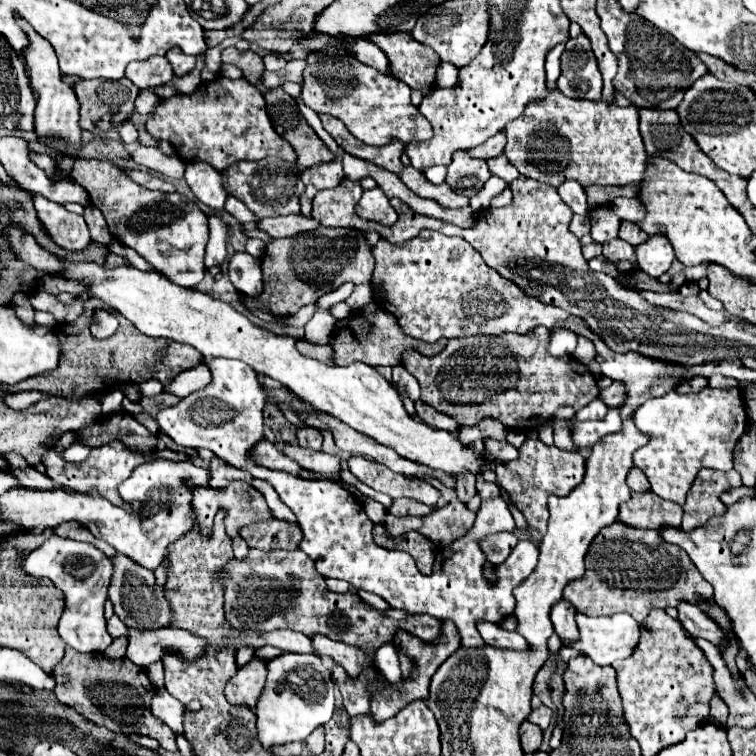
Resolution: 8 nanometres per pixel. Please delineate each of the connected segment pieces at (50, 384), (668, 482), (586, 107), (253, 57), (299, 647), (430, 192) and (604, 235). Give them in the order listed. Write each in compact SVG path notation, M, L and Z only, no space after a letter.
M91 299L85 303L85 311L75 319L75 323L69 325L57 325L55 335L59 337L61 353L59 367L51 373L43 373L39 377L29 377L27 381L19 381L19 385L9 385L9 391L27 391L35 389L49 395L61 395L61 397L87 397L87 395L103 395L117 387L117 375L119 385L133 383L131 379L157 379L163 387L167 387L181 371L197 367L203 359L199 357L199 351L191 349L189 345L179 345L175 341L163 341L161 337L147 337L139 333L129 321L121 321L115 335L109 339L95 339L89 331L89 321L93 315Z
M705 387L699 393L685 395L671 391L663 397L645 401L643 405L639 405L639 409L635 409L631 419L637 429L641 429L641 433L649 435L649 443L633 453L633 463L647 475L653 493L683 505L685 493L689 491L699 469L733 469L735 445L749 425L745 399L741 393L743 387Z
M549 89L547 97L527 105L521 117L507 123L505 127L507 145L505 155L517 167L517 171L529 179L543 181L545 185L557 187L569 179L579 185L637 185L645 173L645 147L639 135L639 113L635 105L619 107L607 105L607 101L583 101L571 99L559 93L559 89Z
M227 47L227 49L223 49L223 55L221 57L223 57L223 63L231 63L231 65L243 69L243 77L249 83L257 85L261 89L261 93L267 91L259 83L259 77L261 77L261 73L263 73L265 67L263 67L263 61L261 61L261 57L257 53L253 53L253 51L239 51L235 47Z
M275 629L271 633L261 633L267 645L279 647L285 653L315 653L311 639L303 637L303 633L295 633L291 629Z
M419 179L419 181L421 181L421 183L419 183L419 189L417 189L417 187L413 189L417 195L427 197L427 199L435 199L435 201L439 201L443 207L449 207L449 209L463 209L463 207L467 207L467 197L455 193L447 183L443 183L443 185L433 185L433 183L429 183L427 179Z
M597 207L589 213L589 221L591 221L591 237L597 243L609 243L611 239L617 237L619 231L619 217L613 213L611 207Z

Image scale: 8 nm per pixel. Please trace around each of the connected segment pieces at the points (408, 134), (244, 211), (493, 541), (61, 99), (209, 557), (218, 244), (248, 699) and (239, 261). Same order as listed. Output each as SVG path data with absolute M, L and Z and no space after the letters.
M341 37L331 39L331 45L323 53L307 55L307 69L303 71L301 99L315 113L327 113L345 123L345 127L367 145L385 145L391 139L399 139L405 145L413 141L431 139L433 131L429 121L411 103L411 87L403 85L397 77L379 73L369 65L363 65L343 49Z
M227 195L227 203L225 203L225 209L231 213L231 215L235 215L241 223L249 223L249 221L257 221L255 219L255 215L237 199L237 197L231 197L231 195Z
M495 533L495 535L489 535L481 541L481 547L483 547L483 553L487 555L487 559L495 565L503 563L507 559L507 555L511 553L511 549L517 545L517 537L515 533Z
M15 13L15 21L27 33L29 45L23 49L23 57L25 57L31 87L39 95L37 97L37 109L35 109L35 131L39 133L39 139L61 137L61 139L69 141L67 149L55 151L57 155L63 155L65 159L57 161L59 173L53 177L53 179L67 179L67 175L71 171L71 163L73 163L73 159L69 159L69 157L75 153L77 147L81 147L81 129L79 129L79 123L77 123L79 121L79 101L75 97L73 87L63 81L63 73L59 71L59 63L57 63L55 49L51 47L51 43L45 37L39 37L39 33L35 33L31 29L31 25L27 25L27 21L23 21L23 17L19 17L19 13Z
M219 511L213 525L213 535L207 539L199 535L195 529L187 531L179 541L169 545L169 553L165 557L167 565L167 583L165 583L165 597L171 601L171 615L173 615L173 627L185 629L197 637L205 637L209 641L223 641L223 639L239 639L245 637L243 629L231 629L225 619L223 611L223 585L221 585L221 573L227 565L227 561L233 561L233 549L231 539L225 533L223 527L225 513Z
M209 215L209 243L207 243L207 253L205 253L205 265L221 265L223 259L227 257L227 245L229 245L229 225L217 217Z
M253 657L245 667L241 667L235 677L227 683L227 699L233 705L249 705L255 709L257 697L265 685L267 669L265 669L265 659Z
M235 253L229 259L229 279L239 293L257 297L263 291L263 273L259 259L249 253Z

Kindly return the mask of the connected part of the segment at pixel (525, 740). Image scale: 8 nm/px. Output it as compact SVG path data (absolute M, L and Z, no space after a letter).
M523 721L519 727L519 735L521 735L521 747L525 753L535 753L539 749L543 739L543 731L539 725L531 721Z

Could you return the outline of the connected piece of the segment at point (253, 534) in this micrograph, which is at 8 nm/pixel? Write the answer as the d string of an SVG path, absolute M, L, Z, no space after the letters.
M269 519L263 523L255 523L241 529L243 539L249 543L249 547L257 547L263 551L271 549L299 549L299 543L303 539L303 531L297 523L289 523L283 519Z

